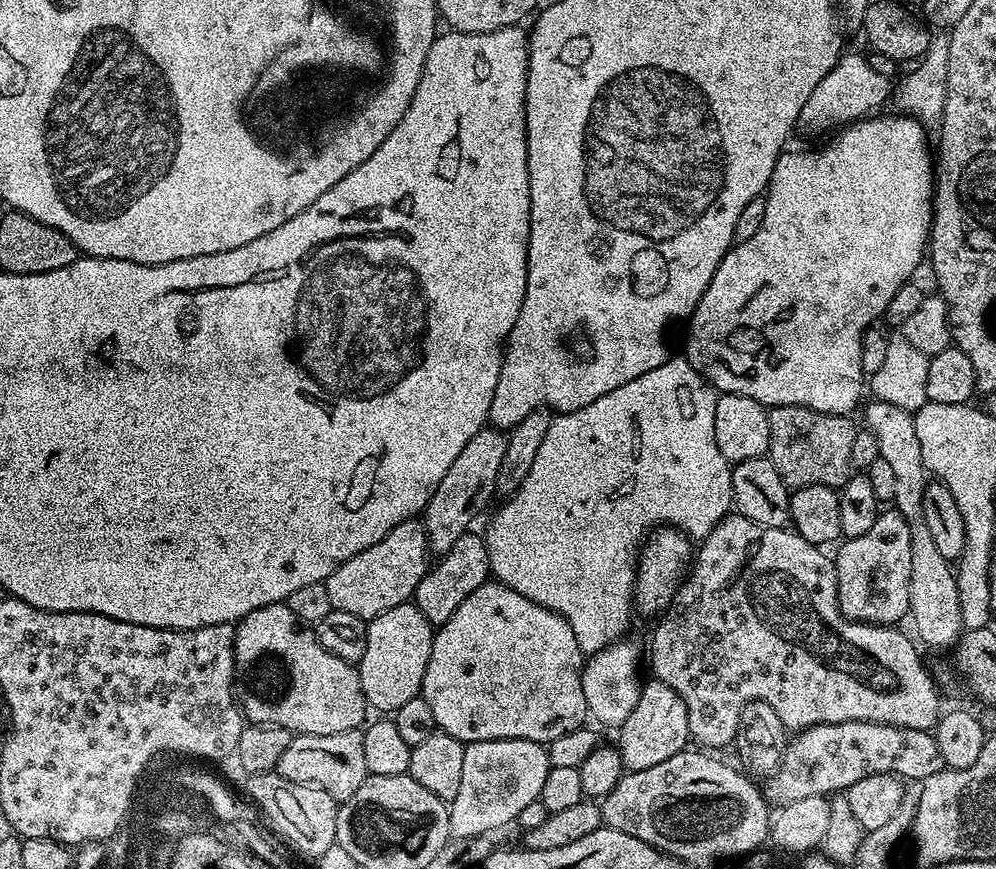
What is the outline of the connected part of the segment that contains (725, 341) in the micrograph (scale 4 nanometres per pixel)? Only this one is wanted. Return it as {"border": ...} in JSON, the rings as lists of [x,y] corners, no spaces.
{"border":[[[873,114],[863,120],[854,120],[851,124],[839,129],[840,136],[836,136],[829,142],[825,148],[816,148],[813,152],[791,152],[785,150],[780,153],[778,162],[772,171],[772,177],[766,189],[764,201],[766,202],[766,214],[762,214],[762,226],[758,226],[758,231],[754,233],[754,238],[746,238],[739,242],[733,243],[727,254],[722,258],[722,262],[718,266],[718,270],[714,270],[714,278],[710,278],[710,286],[706,286],[706,290],[702,294],[702,298],[698,302],[698,306],[693,310],[688,324],[688,341],[682,349],[683,355],[688,361],[699,368],[701,376],[716,389],[717,393],[733,392],[734,394],[742,394],[746,398],[754,398],[754,402],[765,405],[768,408],[777,408],[778,406],[802,406],[810,410],[818,410],[826,414],[834,414],[835,416],[847,416],[855,413],[856,403],[860,400],[860,395],[866,392],[866,377],[862,370],[861,360],[861,342],[864,337],[864,331],[870,327],[873,322],[879,321],[884,315],[886,306],[890,302],[890,298],[894,298],[894,294],[898,294],[898,290],[913,279],[912,276],[916,272],[916,267],[920,264],[920,259],[925,259],[926,249],[928,246],[928,237],[932,230],[932,201],[934,199],[934,152],[928,149],[928,136],[925,125],[919,120],[912,119],[911,116],[893,114],[894,116],[880,116],[884,114]]]}

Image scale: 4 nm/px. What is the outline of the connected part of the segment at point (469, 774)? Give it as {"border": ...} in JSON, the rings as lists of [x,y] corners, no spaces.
{"border":[[[473,740],[465,743],[462,758],[462,783],[458,794],[450,801],[448,821],[452,827],[451,835],[456,838],[492,834],[503,824],[519,821],[522,810],[530,802],[540,799],[542,785],[546,783],[549,770],[548,749],[534,740]]]}

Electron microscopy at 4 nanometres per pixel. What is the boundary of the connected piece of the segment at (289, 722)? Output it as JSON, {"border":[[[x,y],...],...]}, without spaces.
{"border":[[[287,603],[256,608],[238,621],[235,630],[232,649],[238,684],[244,687],[238,703],[251,723],[273,724],[301,736],[338,734],[365,723],[366,701],[359,671],[324,649],[315,631],[301,622]]]}

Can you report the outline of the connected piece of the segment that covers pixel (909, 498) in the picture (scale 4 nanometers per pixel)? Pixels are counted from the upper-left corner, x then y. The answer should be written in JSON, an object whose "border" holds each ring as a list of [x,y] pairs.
{"border":[[[878,399],[864,412],[867,431],[878,438],[880,459],[894,469],[894,508],[906,518],[910,526],[910,620],[916,623],[915,635],[920,635],[921,645],[929,644],[932,648],[948,648],[959,641],[962,635],[963,620],[959,613],[958,586],[953,565],[938,551],[938,546],[926,530],[926,514],[922,514],[922,494],[930,475],[922,462],[921,447],[918,444],[913,413],[898,406],[890,406]]]}

